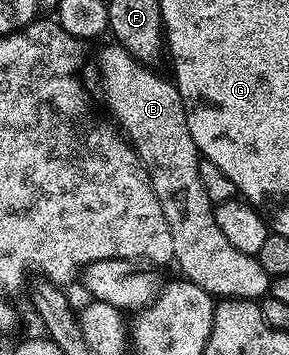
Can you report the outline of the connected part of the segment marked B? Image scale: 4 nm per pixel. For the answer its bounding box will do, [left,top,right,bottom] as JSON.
[101,44,271,300]

